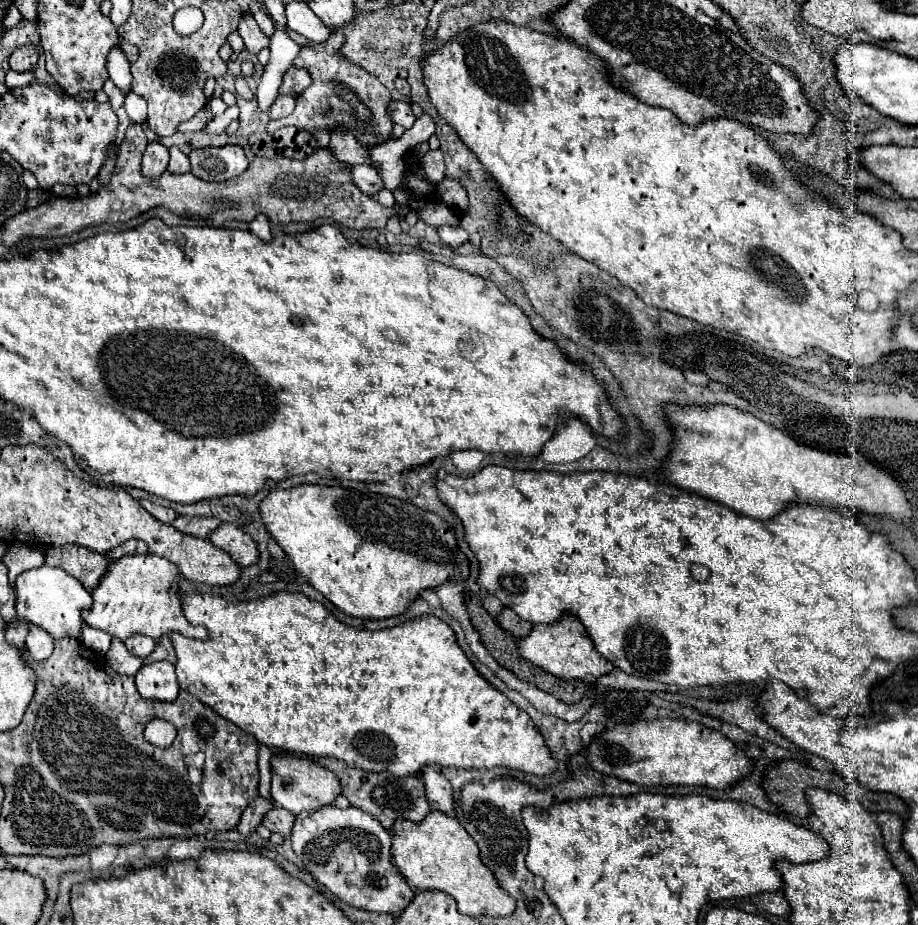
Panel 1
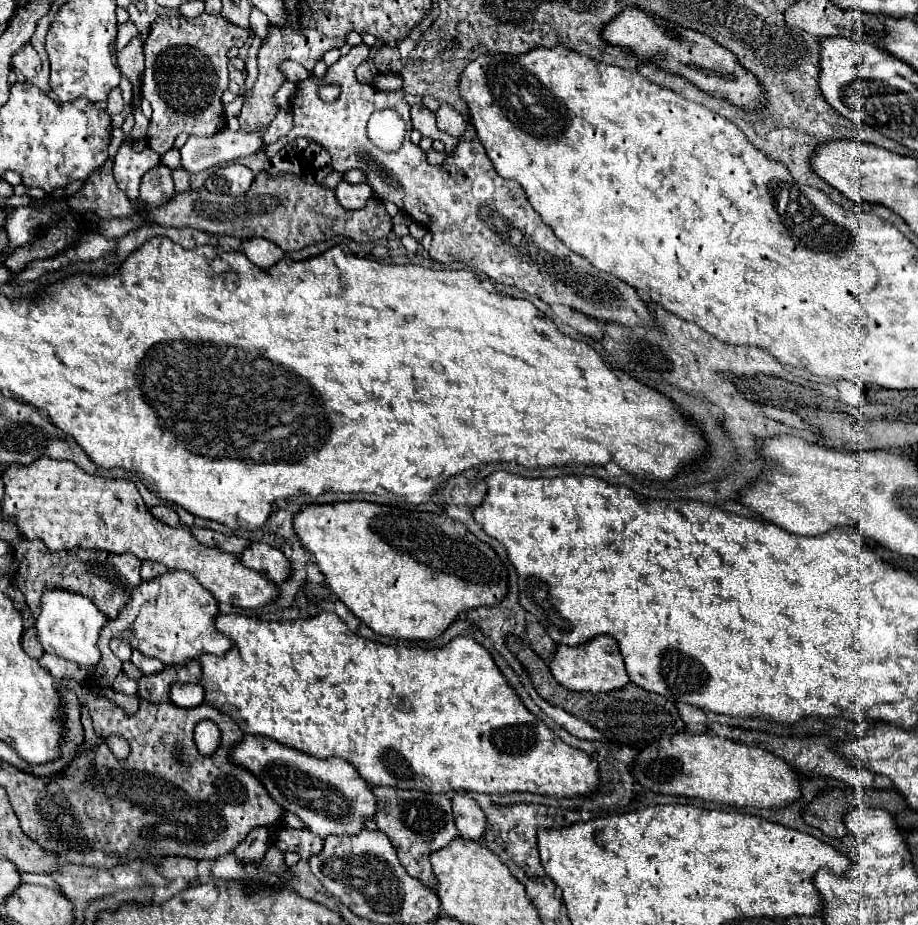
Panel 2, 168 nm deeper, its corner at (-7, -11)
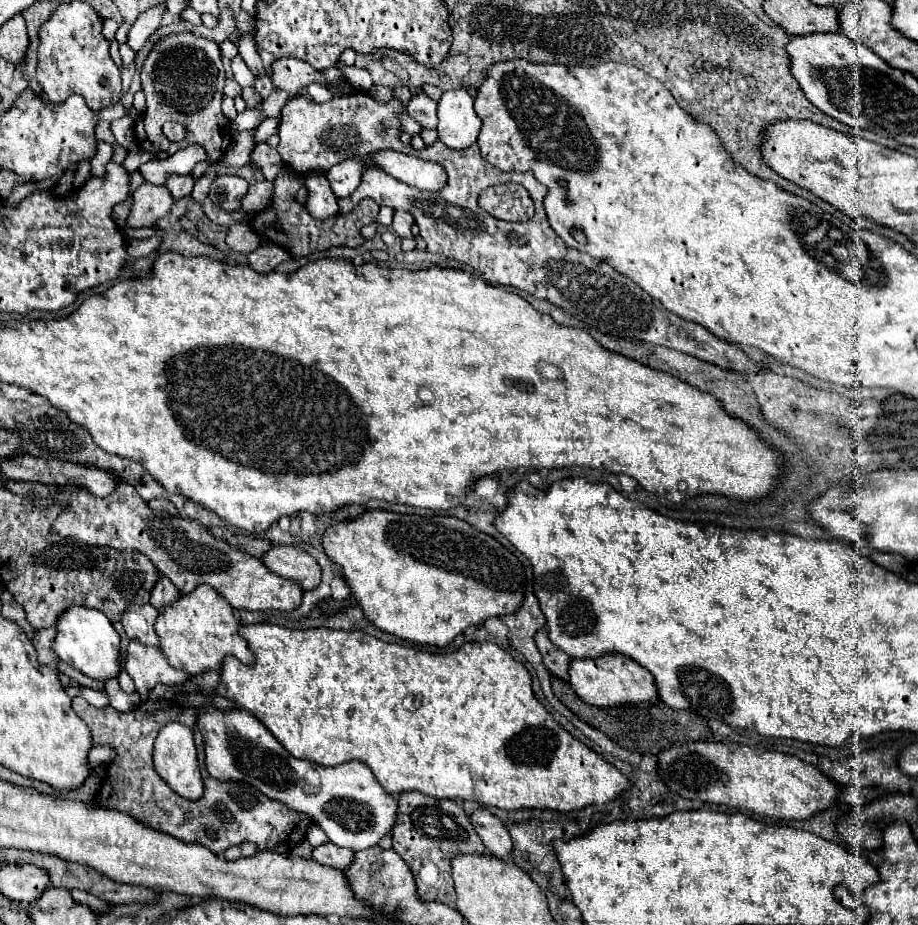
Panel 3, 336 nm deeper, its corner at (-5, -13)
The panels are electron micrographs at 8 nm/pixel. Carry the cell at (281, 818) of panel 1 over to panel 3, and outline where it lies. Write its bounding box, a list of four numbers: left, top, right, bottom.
[313,843,355,869]

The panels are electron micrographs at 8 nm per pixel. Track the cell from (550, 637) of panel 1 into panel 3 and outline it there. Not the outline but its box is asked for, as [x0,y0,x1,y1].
[569,653,659,709]

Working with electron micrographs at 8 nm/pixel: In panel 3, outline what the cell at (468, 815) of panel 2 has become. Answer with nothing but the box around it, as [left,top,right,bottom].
[471,809,513,859]

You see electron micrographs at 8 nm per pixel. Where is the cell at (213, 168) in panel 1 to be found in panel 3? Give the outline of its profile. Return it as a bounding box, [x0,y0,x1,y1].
[209,175,249,211]

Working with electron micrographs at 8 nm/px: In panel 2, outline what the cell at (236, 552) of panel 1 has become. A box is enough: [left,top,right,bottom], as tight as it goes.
[239,541,291,585]

